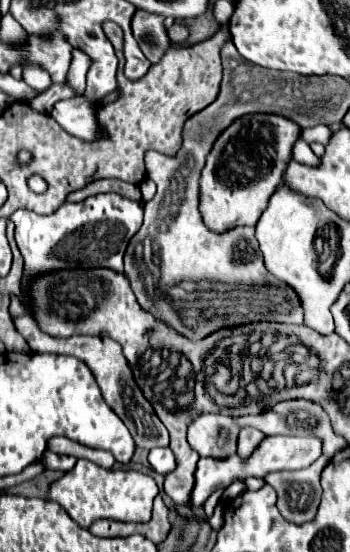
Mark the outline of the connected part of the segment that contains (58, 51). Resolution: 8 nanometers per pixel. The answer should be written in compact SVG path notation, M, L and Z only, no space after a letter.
M58 34L52 40L38 40L36 36L32 36L30 40L32 42L26 46L26 60L30 56L32 62L36 60L38 64L44 64L44 68L50 72L52 80L56 84L64 84L66 72L70 66L72 46Z

